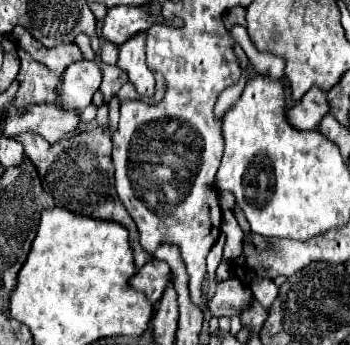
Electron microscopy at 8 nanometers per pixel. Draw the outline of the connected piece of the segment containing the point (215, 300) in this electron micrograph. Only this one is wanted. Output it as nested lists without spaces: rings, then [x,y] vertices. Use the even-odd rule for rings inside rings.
[[[231,277],[217,285],[217,291],[209,299],[207,307],[215,317],[221,315],[231,317],[235,313],[241,313],[249,303],[251,303],[251,289],[243,285],[237,277]]]

